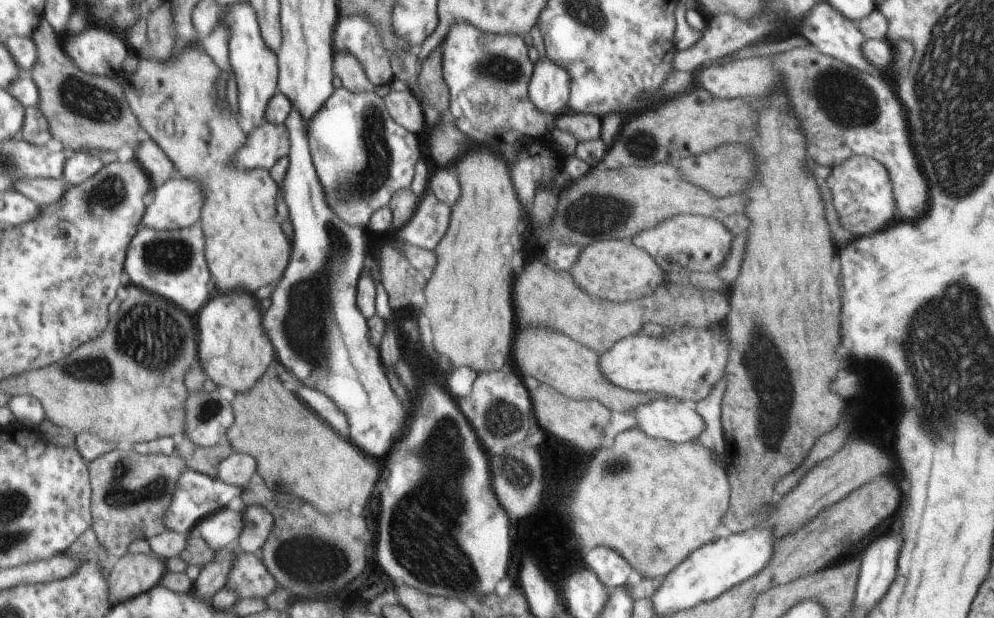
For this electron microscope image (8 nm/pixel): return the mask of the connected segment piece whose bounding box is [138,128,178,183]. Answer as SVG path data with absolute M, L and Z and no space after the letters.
M141 130L142 146L138 150L138 158L153 174L154 180L164 180L165 183L178 176L178 168L168 153L152 138L146 130Z

